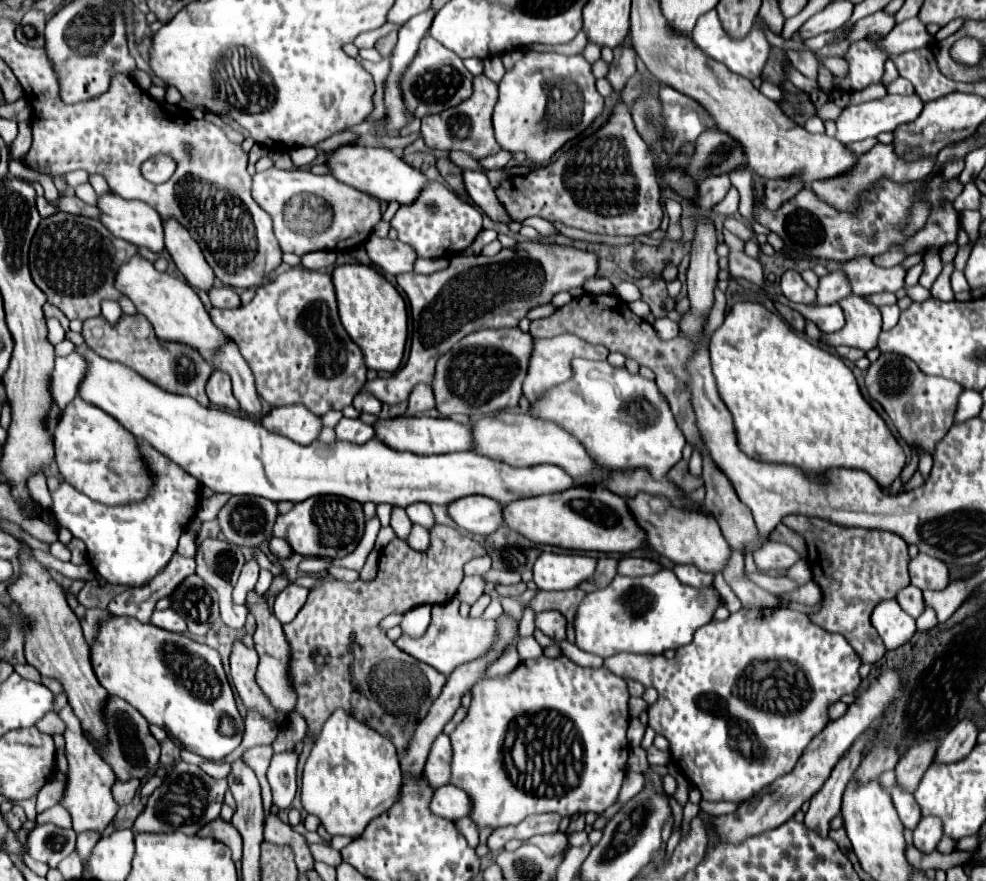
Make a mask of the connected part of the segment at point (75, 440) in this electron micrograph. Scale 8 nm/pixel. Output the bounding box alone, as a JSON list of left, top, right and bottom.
[54,396,152,506]

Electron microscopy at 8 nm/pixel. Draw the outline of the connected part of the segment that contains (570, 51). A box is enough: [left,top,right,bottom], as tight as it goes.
[536,34,588,56]

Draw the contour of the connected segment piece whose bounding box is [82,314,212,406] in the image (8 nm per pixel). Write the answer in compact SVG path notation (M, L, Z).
M122 314L116 326L110 326L106 318L102 316L90 318L84 322L82 336L84 336L86 346L96 350L96 354L108 360L118 360L126 364L128 368L136 370L146 380L154 382L166 392L188 394L194 400L198 400L202 406L210 406L204 386L206 386L208 376L212 374L212 366L204 362L204 358L200 358L196 350L192 350L190 346L184 346L182 342L160 342L160 338L156 338L152 330L152 324L142 314L134 314L134 316Z

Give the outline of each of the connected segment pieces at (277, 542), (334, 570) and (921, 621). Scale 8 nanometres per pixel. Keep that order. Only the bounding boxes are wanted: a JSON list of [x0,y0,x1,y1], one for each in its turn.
[[268,538,292,558],[327,563,360,584],[916,608,936,632]]

